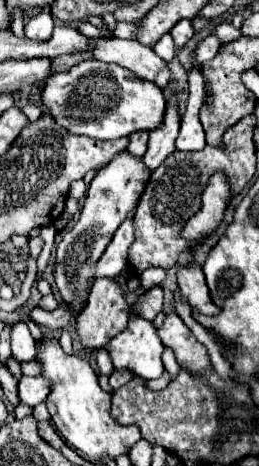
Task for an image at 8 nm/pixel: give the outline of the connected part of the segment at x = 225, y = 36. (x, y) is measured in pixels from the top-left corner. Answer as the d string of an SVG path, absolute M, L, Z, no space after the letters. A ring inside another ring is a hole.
M218 24L216 26L216 30L214 30L214 34L218 36L218 40L222 42L222 44L228 44L228 42L234 42L234 40L238 40L242 34L240 34L240 30L236 30L232 24Z

